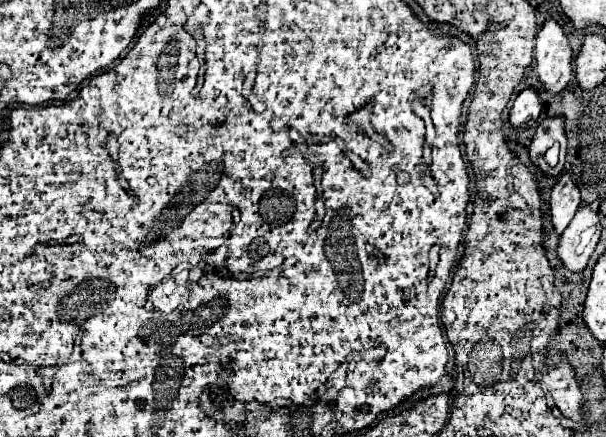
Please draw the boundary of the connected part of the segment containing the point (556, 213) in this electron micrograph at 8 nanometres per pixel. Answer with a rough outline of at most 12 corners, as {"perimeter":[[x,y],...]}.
{"perimeter":[[559,176],[551,190],[557,234],[569,226],[581,196],[575,178]]}

